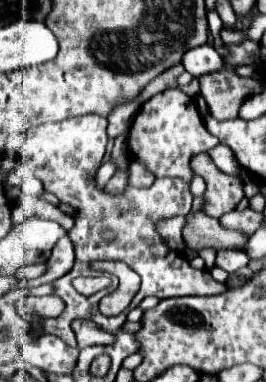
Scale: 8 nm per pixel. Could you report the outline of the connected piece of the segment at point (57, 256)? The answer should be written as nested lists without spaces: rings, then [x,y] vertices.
[[[68,236],[60,238],[60,242],[56,242],[54,250],[52,250],[52,256],[48,258],[48,272],[36,280],[24,280],[20,288],[30,288],[32,284],[40,286],[40,284],[46,284],[46,282],[54,282],[58,280],[60,276],[64,276],[68,270],[72,270],[72,264],[74,264],[74,246],[70,242]]]

